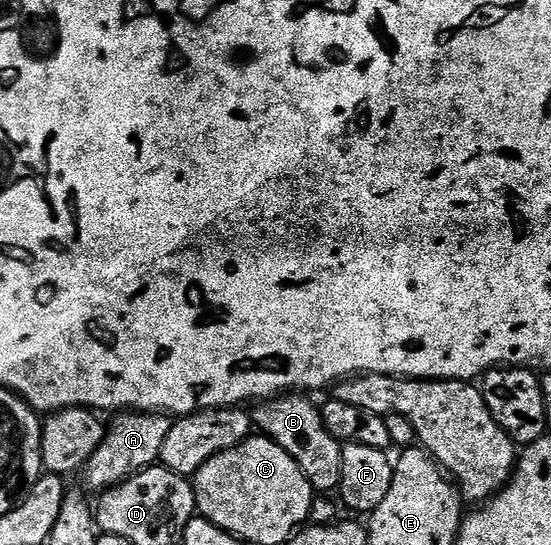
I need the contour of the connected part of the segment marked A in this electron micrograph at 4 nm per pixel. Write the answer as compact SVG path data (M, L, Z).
M122 411L108 421L103 442L91 454L84 466L83 477L93 488L106 490L115 487L124 480L139 474L145 468L156 465L161 459L163 441L171 434L173 420L159 412Z

